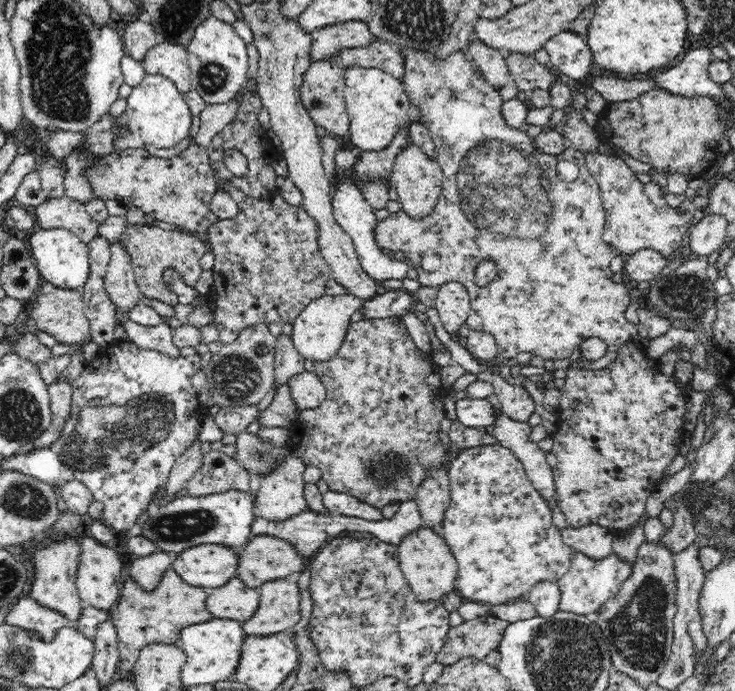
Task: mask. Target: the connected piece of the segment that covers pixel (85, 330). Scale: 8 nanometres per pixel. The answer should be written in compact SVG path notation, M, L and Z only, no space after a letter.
M46 282L30 301L29 317L36 321L36 329L54 336L60 344L78 344L90 339L90 327L84 312L85 304L80 289L63 289Z

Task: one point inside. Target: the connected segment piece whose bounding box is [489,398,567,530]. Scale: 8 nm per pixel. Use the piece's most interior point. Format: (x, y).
(512, 434)

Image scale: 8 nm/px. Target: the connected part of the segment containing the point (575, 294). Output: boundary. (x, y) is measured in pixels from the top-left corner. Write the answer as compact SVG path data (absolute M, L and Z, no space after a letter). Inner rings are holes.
M402 49L404 53L404 66L405 80L403 81L403 88L408 95L412 95L414 104L418 111L420 111L420 117L424 121L424 125L428 127L430 131L431 139L434 140L434 145L437 147L438 152L438 164L442 167L443 176L445 179L442 182L442 194L438 198L438 204L435 206L435 212L425 220L414 220L406 215L402 210L392 214L386 220L382 220L377 225L375 233L376 243L380 245L380 248L388 248L391 250L392 255L403 257L406 261L409 261L410 265L418 272L418 280L423 286L440 287L446 282L454 281L463 284L469 292L469 299L471 300L471 312L468 316L466 324L471 330L477 330L478 332L486 332L491 334L496 339L499 362L504 362L507 358L514 358L518 356L520 352L529 352L531 356L542 357L545 360L568 360L574 365L578 366L583 364L584 368L596 371L602 368L606 368L612 365L618 357L618 350L621 346L628 341L632 341L636 334L639 334L637 324L630 322L628 317L626 318L626 310L628 306L632 304L632 298L630 297L629 285L623 283L616 283L612 279L614 272L610 269L612 260L620 254L620 252L614 248L611 248L605 243L603 239L604 227L606 227L605 209L603 208L603 202L600 198L600 191L596 179L590 174L588 167L586 166L585 156L578 150L568 148L565 153L558 155L545 154L536 143L535 138L532 138L526 131L522 131L520 127L514 128L509 126L503 118L502 108L503 99L500 96L500 92L496 91L478 71L475 71L472 65L464 59L464 55L461 52L454 52L452 56L448 56L446 60L435 60L431 56L432 51L429 52L416 52L411 49ZM560 160L568 160L574 162L579 168L579 175L577 179L572 182L565 182L560 179L558 173L556 173L556 165ZM426 252L432 252L436 256L440 256L442 264L436 272L428 272L422 268L422 256ZM484 260L490 260L495 264L500 276L502 272L502 278L496 278L492 280L491 284L480 288L474 280L474 274L476 274L476 268L480 262ZM591 336L598 336L602 338L607 344L606 355L596 362L590 362L590 360L584 360L580 354L580 343Z

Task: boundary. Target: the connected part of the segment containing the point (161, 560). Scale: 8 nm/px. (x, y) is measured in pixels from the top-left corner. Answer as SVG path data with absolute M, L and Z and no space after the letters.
M158 552L151 556L139 557L130 566L132 581L146 593L153 592L162 581L164 573L173 567L173 556Z

